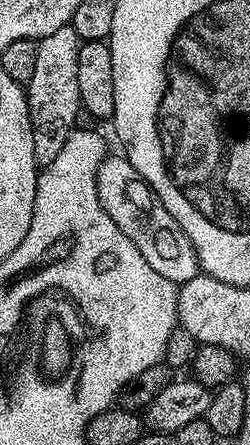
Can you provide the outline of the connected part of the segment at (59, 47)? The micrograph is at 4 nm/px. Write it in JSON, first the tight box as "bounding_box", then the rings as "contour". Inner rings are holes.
{"bounding_box":[26,25,82,165],"contour":[[[70,25],[50,33],[36,44],[38,58],[34,60],[34,77],[26,85],[28,116],[34,133],[34,153],[37,164],[43,165],[58,157],[66,137],[77,126],[76,114],[82,108],[78,97],[78,53],[81,38]]]}

